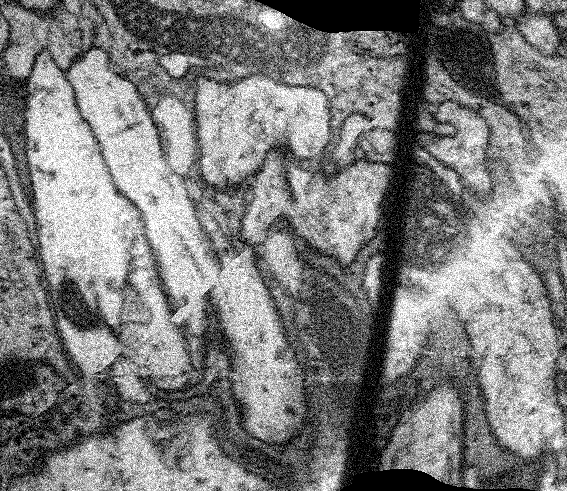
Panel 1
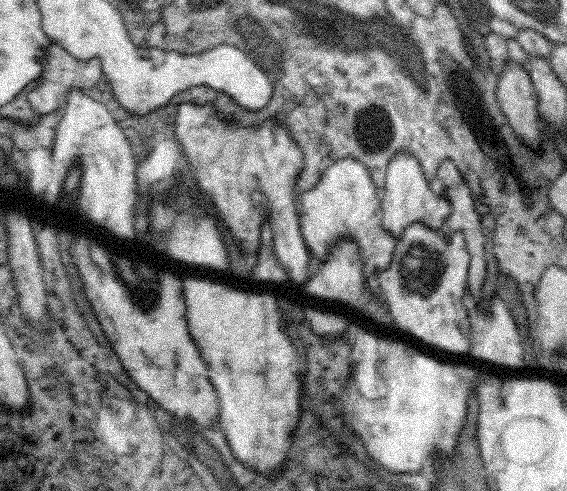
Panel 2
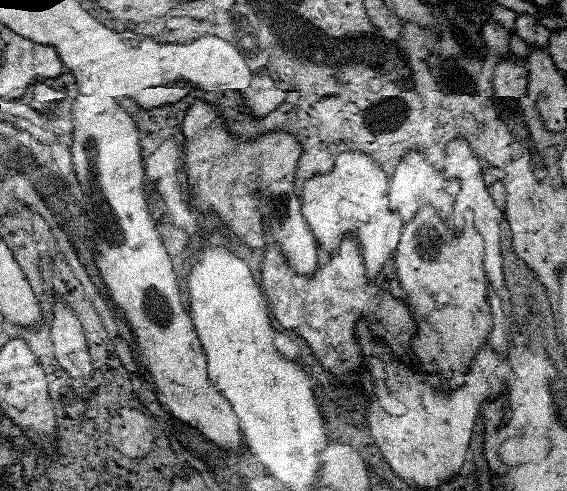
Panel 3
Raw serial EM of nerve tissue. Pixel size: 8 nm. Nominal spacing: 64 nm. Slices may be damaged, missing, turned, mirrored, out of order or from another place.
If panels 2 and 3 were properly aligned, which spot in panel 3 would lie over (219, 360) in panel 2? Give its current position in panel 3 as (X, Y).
(228, 375)

